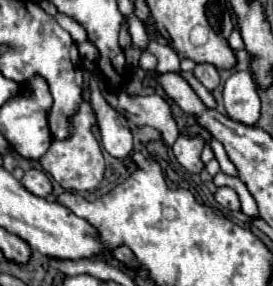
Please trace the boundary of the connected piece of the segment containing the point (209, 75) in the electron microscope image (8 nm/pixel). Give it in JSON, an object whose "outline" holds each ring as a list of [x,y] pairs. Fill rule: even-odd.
{"outline":[[[196,65],[194,75],[208,91],[214,91],[218,87],[218,83],[220,83],[220,73],[212,65]]]}

